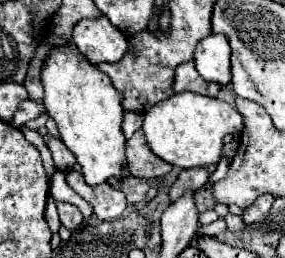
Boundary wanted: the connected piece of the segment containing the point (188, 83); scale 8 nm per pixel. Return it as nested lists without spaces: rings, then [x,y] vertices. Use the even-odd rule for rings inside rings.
[[[189,60],[175,70],[175,92],[197,92],[205,96],[217,96],[221,86],[217,82],[205,82],[205,78],[199,76],[195,62]]]

